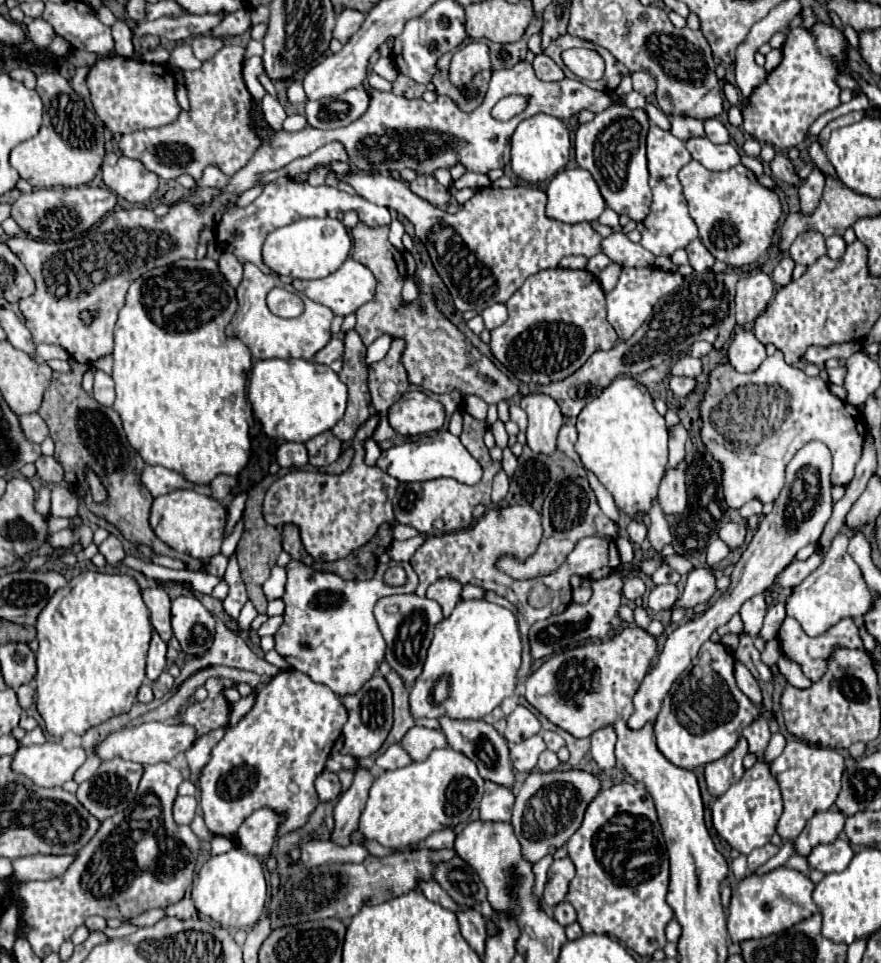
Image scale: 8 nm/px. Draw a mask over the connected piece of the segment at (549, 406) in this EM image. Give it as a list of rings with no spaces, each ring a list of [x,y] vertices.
[[[534,393],[522,397],[520,407],[528,413],[528,447],[536,453],[552,453],[556,449],[556,437],[564,423],[560,407],[546,393]]]

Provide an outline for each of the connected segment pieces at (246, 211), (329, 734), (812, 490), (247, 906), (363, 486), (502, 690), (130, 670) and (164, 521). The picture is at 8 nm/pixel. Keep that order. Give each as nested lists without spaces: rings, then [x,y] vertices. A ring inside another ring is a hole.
[[[278,177],[276,181],[270,181],[264,185],[262,195],[250,203],[248,207],[230,207],[220,225],[216,227],[216,239],[222,247],[222,251],[232,253],[240,259],[240,263],[254,263],[260,267],[264,273],[270,273],[270,269],[262,261],[262,243],[268,233],[272,233],[278,227],[284,227],[292,221],[304,219],[304,217],[342,217],[346,211],[356,211],[362,221],[370,227],[378,225],[388,225],[390,223],[390,211],[386,207],[374,205],[360,195],[348,195],[336,187],[312,187],[310,183],[298,183],[290,177]]]
[[[292,669],[280,671],[276,677],[272,677],[262,689],[258,689],[254,707],[234,727],[226,729],[224,739],[212,749],[212,759],[204,767],[202,777],[198,781],[202,793],[200,809],[210,833],[234,837],[242,821],[262,807],[270,807],[278,813],[290,815],[290,819],[280,825],[280,833],[302,827],[308,821],[308,815],[318,805],[314,779],[324,769],[330,749],[342,733],[346,719],[348,713],[340,697],[326,685],[314,683],[310,677],[306,677],[306,673]]]
[[[810,441],[806,443],[794,459],[786,467],[786,483],[780,491],[780,497],[774,501],[774,509],[770,515],[762,519],[758,525],[758,531],[754,533],[750,545],[742,553],[740,561],[734,565],[734,571],[730,573],[730,587],[710,603],[710,607],[698,615],[694,621],[688,621],[684,625],[678,625],[666,639],[666,645],[658,657],[656,667],[644,677],[636,697],[634,697],[634,715],[628,719],[630,729],[640,729],[648,721],[654,721],[662,701],[672,687],[674,679],[690,665],[690,661],[698,655],[698,649],[704,641],[710,639],[710,635],[726,625],[732,615],[740,611],[740,607],[754,595],[762,593],[764,589],[772,587],[774,579],[786,569],[786,565],[792,563],[796,551],[800,547],[806,547],[808,543],[816,543],[822,535],[824,525],[828,523],[832,515],[832,497],[830,497],[830,471],[832,471],[832,455],[830,449],[822,441]],[[790,509],[790,519],[786,519],[786,511]]]
[[[234,847],[224,855],[210,857],[194,879],[192,899],[202,915],[208,915],[222,927],[252,927],[260,919],[266,903],[266,879],[262,863],[242,847]]]
[[[370,417],[352,439],[356,451],[352,465],[342,475],[320,475],[318,471],[290,471],[276,479],[266,491],[264,521],[274,527],[294,523],[300,529],[304,549],[318,563],[332,563],[344,559],[354,549],[368,543],[382,523],[392,523],[392,499],[396,495],[398,481],[380,467],[368,467],[364,463],[364,441],[370,439],[380,423],[380,417]]]
[[[486,599],[458,601],[452,615],[436,625],[434,639],[424,661],[424,669],[410,691],[410,715],[422,717],[450,717],[450,719],[482,719],[502,699],[510,697],[516,689],[516,673],[520,669],[522,639],[516,617]],[[446,677],[448,697],[442,703],[434,701],[436,683]]]
[[[82,571],[66,587],[54,593],[38,615],[36,629],[40,643],[36,653],[38,673],[34,677],[36,705],[50,735],[62,737],[68,731],[84,735],[90,727],[130,711],[132,703],[136,701],[136,693],[146,679],[146,655],[152,639],[150,611],[146,609],[140,585],[132,575]]]
[[[178,489],[154,499],[150,525],[158,539],[170,545],[174,551],[188,553],[190,557],[196,557],[200,561],[208,561],[210,557],[220,553],[226,525],[226,509],[214,497],[202,495],[194,489]]]

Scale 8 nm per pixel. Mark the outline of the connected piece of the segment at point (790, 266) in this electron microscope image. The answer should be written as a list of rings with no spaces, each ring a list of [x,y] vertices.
[[[784,257],[776,267],[774,267],[774,273],[772,273],[772,279],[778,287],[784,287],[792,281],[792,271],[794,271],[794,261],[790,257]]]

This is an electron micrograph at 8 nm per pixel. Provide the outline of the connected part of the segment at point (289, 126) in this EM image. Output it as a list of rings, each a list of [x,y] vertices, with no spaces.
[[[290,115],[284,123],[282,123],[282,129],[284,131],[300,131],[306,127],[306,119],[302,115]]]

